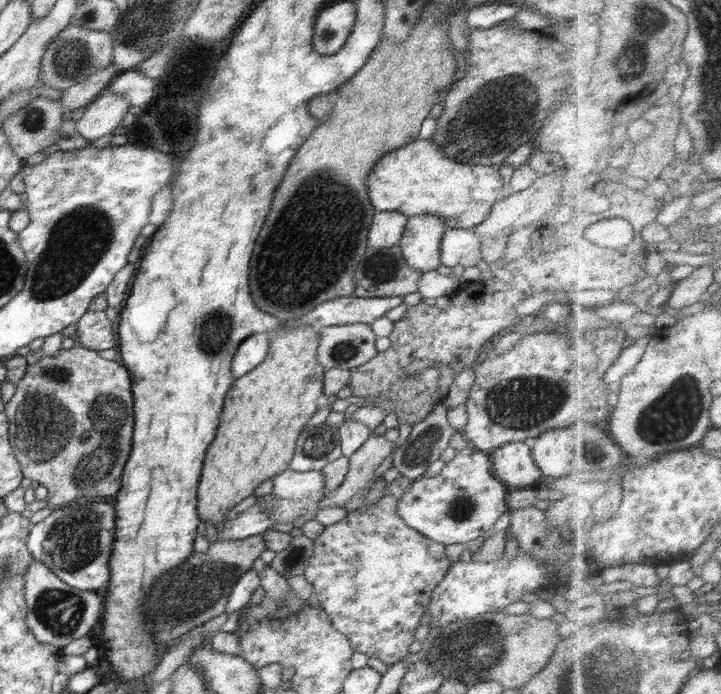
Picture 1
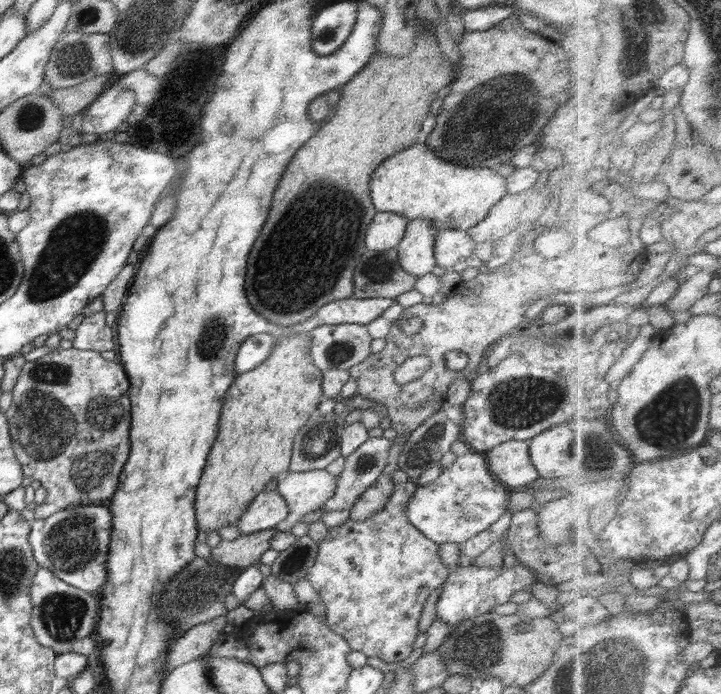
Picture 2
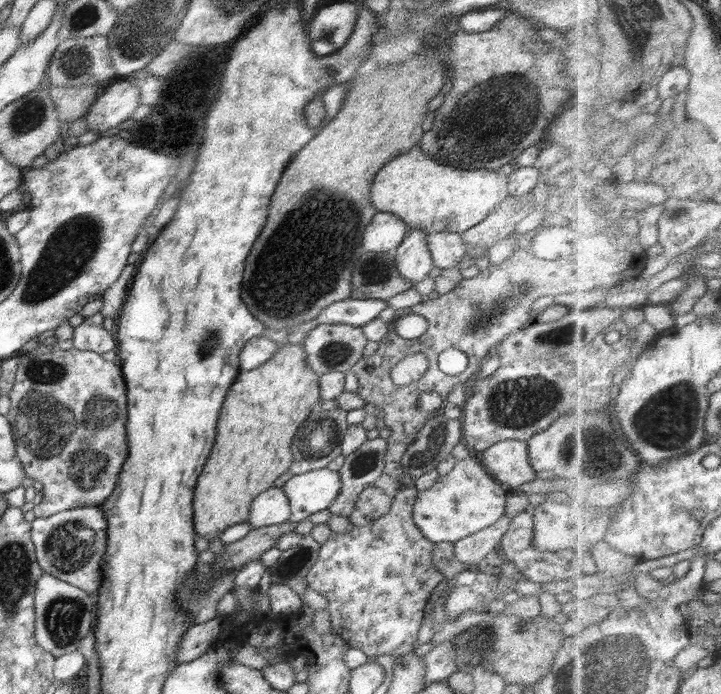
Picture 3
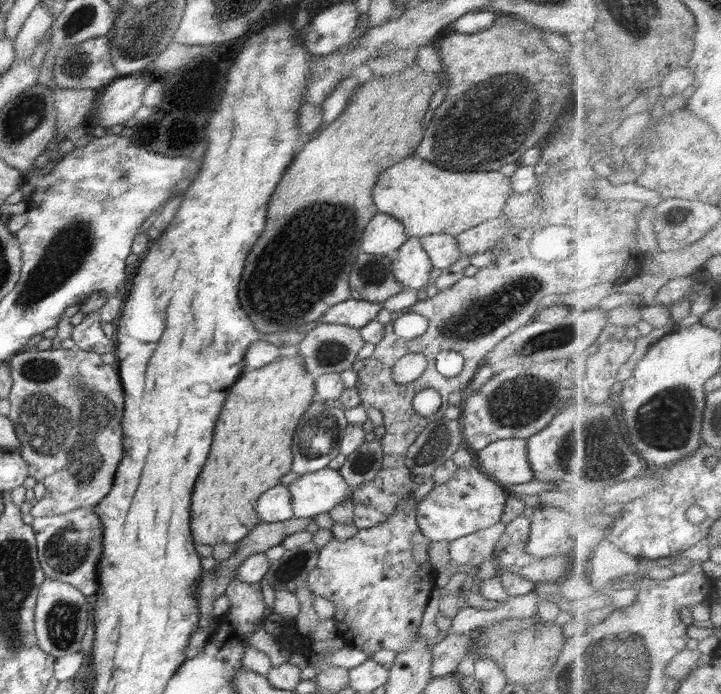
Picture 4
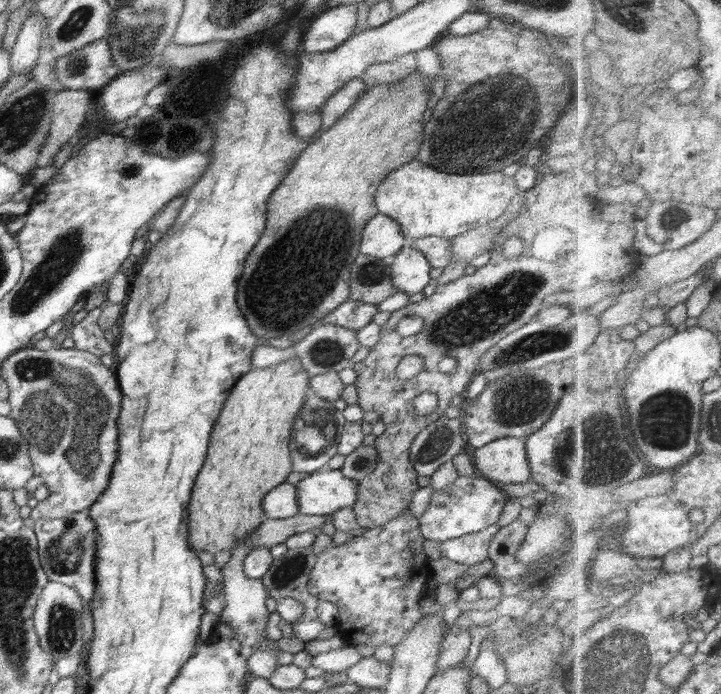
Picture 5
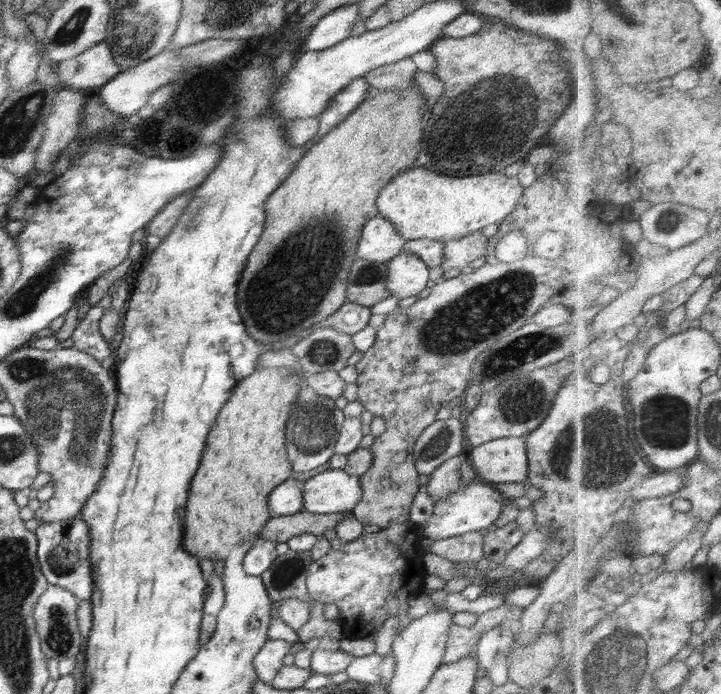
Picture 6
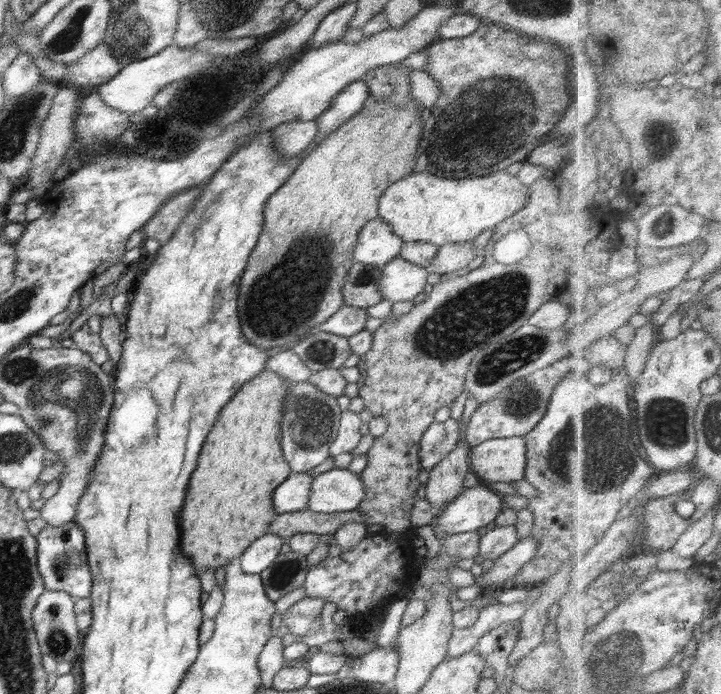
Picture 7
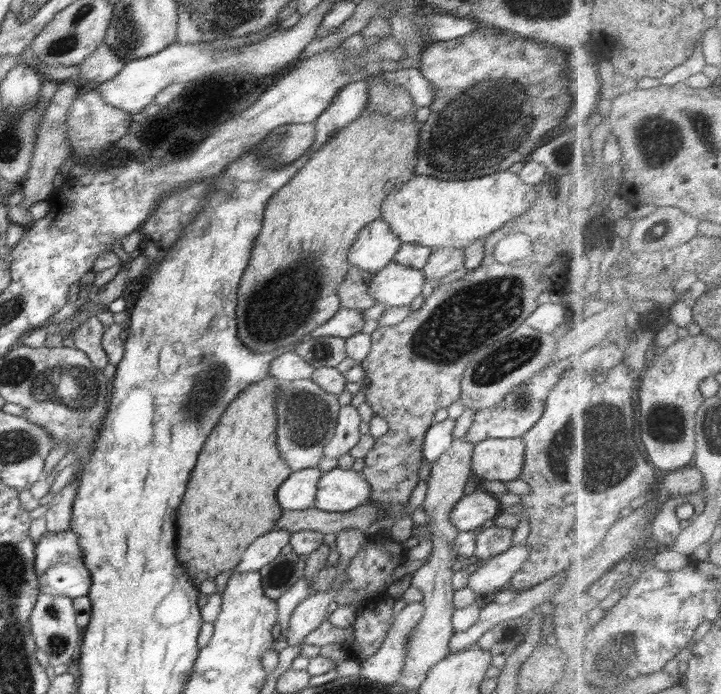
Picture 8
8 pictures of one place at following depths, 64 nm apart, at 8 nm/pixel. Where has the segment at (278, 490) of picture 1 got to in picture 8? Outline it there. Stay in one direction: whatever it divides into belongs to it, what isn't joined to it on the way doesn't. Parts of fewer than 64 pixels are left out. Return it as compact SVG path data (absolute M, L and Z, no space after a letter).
M335 467L322 473L314 508L325 512L353 511L368 502L370 491L370 484L361 472L354 468L342 470Z

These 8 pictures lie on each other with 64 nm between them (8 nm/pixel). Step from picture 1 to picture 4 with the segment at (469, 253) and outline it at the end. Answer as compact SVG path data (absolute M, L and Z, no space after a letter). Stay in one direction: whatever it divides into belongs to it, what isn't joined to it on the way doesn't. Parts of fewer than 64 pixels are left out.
M426 235L420 237L420 243L422 243L421 247L424 248L424 251L428 253L433 267L441 270L447 269L462 257L456 235Z

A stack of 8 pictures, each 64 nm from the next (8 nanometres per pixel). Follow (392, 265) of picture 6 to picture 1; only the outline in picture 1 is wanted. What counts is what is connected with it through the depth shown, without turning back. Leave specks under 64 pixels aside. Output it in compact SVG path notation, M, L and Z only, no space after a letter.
M438 215L408 217L398 244L406 263L423 273L435 271L441 265L440 240L447 229L444 219Z

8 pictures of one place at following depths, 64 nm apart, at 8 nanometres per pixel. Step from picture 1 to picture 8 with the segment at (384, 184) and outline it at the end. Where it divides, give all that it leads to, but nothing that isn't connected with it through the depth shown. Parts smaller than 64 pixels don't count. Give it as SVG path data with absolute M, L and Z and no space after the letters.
M508 170L494 172L488 176L468 180L438 180L428 175L414 175L405 184L396 186L382 201L381 219L389 224L390 230L403 243L424 245L433 250L444 247L466 247L477 238L487 237L534 206L538 197L536 186L525 184L517 175Z

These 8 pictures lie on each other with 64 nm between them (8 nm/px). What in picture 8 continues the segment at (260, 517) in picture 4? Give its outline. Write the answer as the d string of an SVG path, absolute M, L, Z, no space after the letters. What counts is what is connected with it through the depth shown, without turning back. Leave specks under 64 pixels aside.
M318 467L292 471L276 491L280 508L284 511L302 511L314 507L322 473Z

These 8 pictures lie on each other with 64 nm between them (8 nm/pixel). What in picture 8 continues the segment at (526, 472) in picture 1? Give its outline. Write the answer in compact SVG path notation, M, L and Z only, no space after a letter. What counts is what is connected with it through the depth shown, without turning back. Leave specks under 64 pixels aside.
M522 438L487 439L473 449L472 476L478 481L512 482L521 475L524 460L525 445Z

